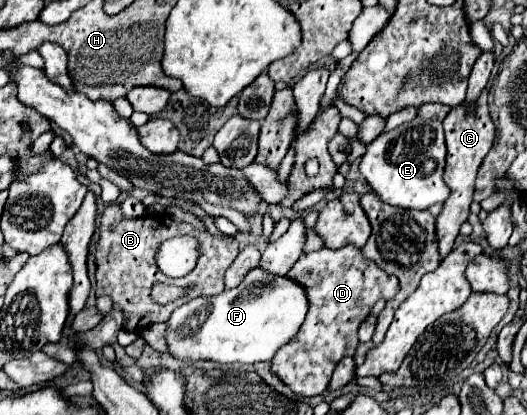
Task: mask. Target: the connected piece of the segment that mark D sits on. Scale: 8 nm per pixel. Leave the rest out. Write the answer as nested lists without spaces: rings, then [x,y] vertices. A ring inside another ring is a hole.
[[[346,245],[342,249],[324,247],[320,251],[302,255],[286,277],[294,279],[306,289],[308,313],[294,339],[280,347],[272,357],[270,371],[296,395],[314,397],[328,387],[338,361],[356,353],[358,325],[370,315],[370,309],[378,299],[388,301],[396,295],[398,279],[382,271],[354,245]]]

